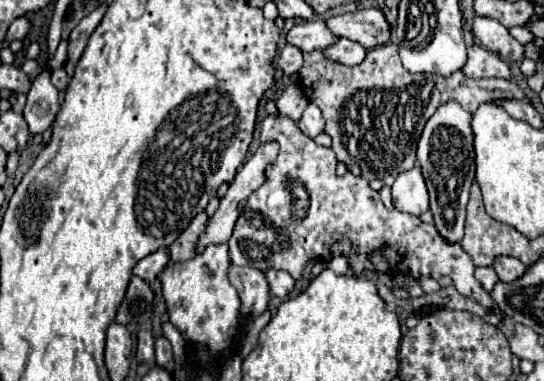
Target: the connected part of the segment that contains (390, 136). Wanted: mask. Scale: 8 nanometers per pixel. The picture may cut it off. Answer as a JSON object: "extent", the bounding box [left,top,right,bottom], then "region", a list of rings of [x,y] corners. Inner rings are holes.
{"extent":[300,44,526,178],"region":[[[382,44],[368,50],[366,58],[358,66],[342,66],[338,62],[330,62],[322,52],[306,52],[304,66],[300,70],[300,86],[304,86],[304,94],[310,102],[314,102],[326,120],[326,134],[332,138],[332,150],[336,158],[342,160],[348,170],[356,176],[384,178],[384,176],[398,176],[404,170],[410,170],[416,162],[416,144],[422,134],[426,120],[438,110],[438,106],[456,100],[462,104],[464,110],[474,112],[484,102],[494,102],[498,98],[526,98],[524,92],[510,80],[502,78],[466,78],[462,72],[454,72],[452,76],[444,78],[440,74],[410,74],[404,70],[398,46],[396,44]]]}

